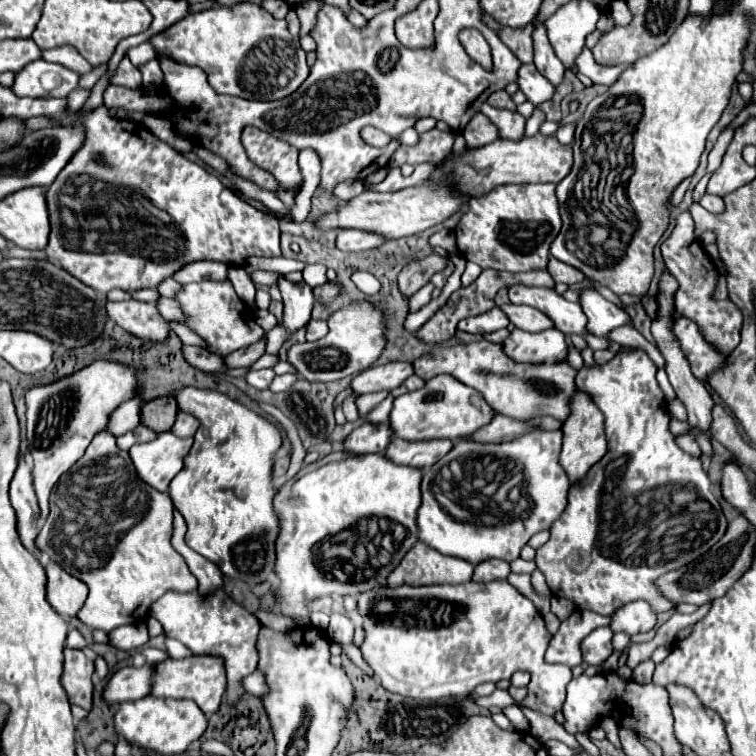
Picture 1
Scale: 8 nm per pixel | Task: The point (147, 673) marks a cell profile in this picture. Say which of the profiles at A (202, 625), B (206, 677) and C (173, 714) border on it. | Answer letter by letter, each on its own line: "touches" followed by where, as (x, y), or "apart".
A: apart
B: touches (153, 679)
C: touches (133, 700)

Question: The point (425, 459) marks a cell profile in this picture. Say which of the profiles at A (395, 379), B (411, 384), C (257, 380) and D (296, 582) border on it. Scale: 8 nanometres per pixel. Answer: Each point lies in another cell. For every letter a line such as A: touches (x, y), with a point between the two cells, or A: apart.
A: apart
B: apart
C: apart
D: touches (402, 464)

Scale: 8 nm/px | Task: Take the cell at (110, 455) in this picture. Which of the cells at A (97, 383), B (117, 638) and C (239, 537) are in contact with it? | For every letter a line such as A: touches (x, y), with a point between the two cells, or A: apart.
A: touches (67, 470)
B: touches (126, 624)
C: touches (170, 500)

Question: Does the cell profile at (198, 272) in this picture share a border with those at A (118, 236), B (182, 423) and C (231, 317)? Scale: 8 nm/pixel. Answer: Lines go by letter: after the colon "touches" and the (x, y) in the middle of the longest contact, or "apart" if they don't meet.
A: touches (198, 261)
B: apart
C: touches (205, 280)

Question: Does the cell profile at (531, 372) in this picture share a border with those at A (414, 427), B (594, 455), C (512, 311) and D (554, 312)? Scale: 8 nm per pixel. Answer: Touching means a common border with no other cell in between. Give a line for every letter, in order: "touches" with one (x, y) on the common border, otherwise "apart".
A: touches (468, 386)
B: touches (570, 407)
C: apart
D: apart

